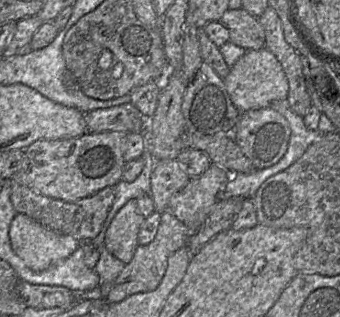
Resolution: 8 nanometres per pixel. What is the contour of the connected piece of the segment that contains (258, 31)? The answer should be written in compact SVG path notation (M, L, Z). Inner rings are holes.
M244 8L228 9L220 19L229 30L229 41L246 50L265 47L265 32L257 17Z

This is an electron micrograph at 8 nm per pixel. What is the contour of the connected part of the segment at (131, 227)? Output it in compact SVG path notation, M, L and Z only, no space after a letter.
M130 199L114 216L106 231L104 246L126 265L134 257L138 234L145 219L138 208L137 199Z

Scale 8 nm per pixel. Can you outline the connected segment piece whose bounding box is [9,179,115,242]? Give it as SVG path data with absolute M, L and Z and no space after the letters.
M15 179L9 181L11 185L10 198L17 213L31 217L55 232L71 235L80 242L89 241L99 234L115 200L115 186L107 186L92 196L72 203L36 193Z

